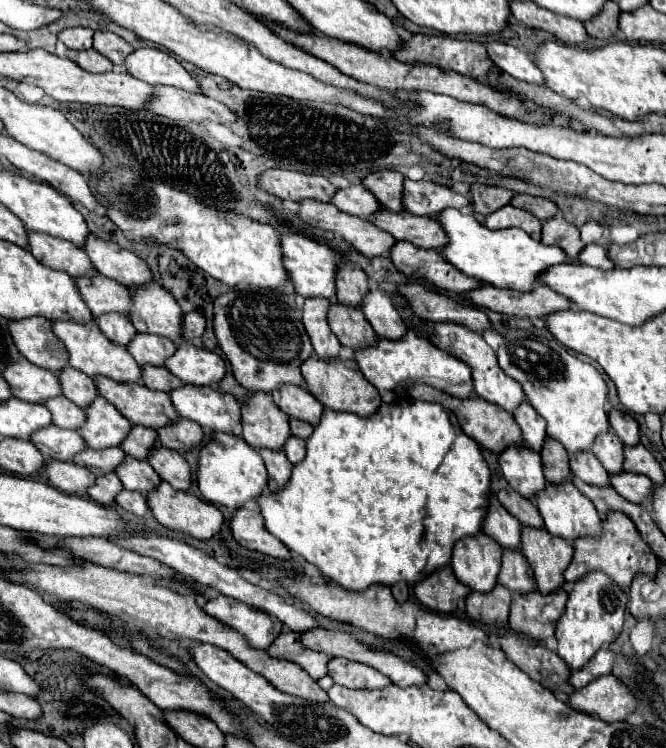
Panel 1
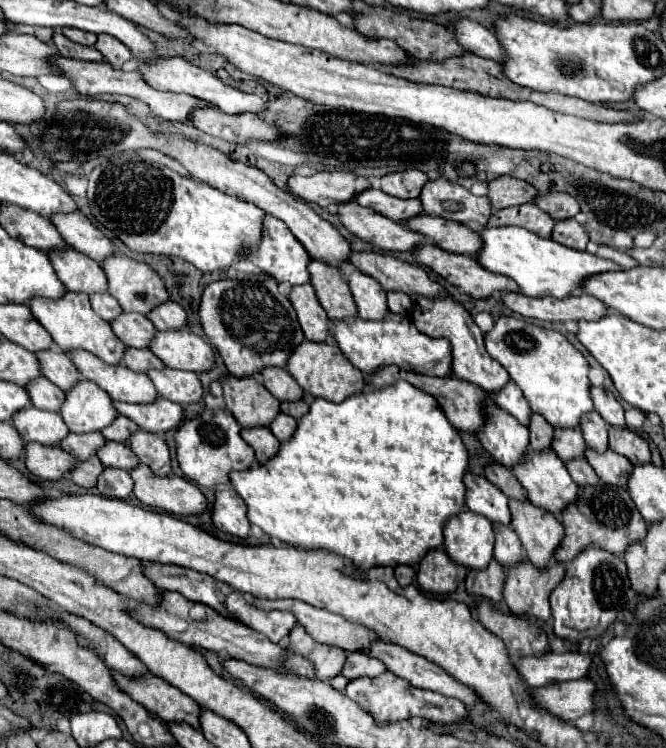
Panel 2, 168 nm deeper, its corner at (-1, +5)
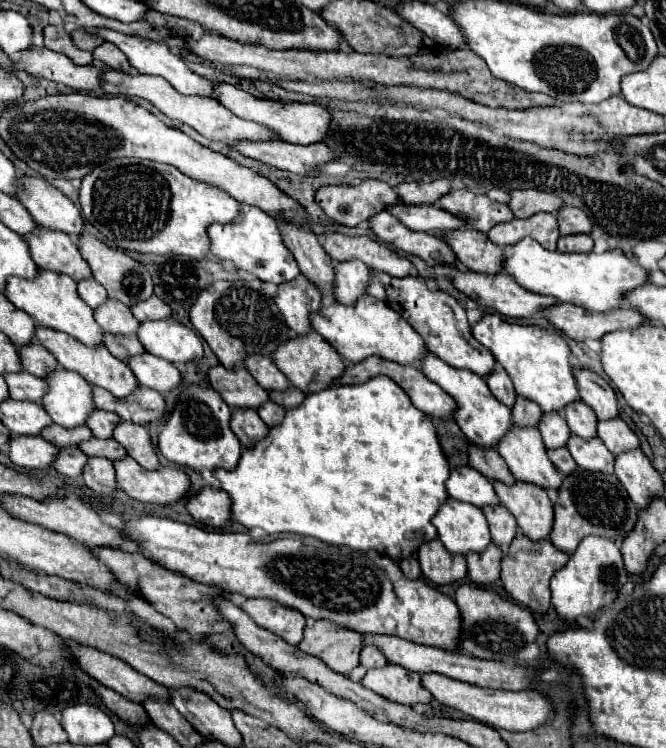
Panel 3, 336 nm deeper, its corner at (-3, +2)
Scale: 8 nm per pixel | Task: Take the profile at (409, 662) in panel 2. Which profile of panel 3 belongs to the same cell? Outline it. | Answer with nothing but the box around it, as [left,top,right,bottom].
[422,674,554,732]

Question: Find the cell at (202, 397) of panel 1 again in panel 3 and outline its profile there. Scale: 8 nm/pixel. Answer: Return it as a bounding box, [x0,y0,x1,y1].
[126,352,182,394]

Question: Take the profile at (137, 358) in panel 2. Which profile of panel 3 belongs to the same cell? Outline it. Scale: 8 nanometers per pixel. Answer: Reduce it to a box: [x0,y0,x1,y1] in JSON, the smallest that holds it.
[104,334,146,360]

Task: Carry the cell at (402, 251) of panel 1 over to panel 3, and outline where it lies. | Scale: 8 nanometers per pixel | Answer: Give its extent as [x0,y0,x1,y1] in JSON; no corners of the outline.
[454,270,558,318]

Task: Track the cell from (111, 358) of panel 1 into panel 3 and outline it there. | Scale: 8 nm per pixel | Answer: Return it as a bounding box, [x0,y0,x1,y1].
[4,270,104,346]

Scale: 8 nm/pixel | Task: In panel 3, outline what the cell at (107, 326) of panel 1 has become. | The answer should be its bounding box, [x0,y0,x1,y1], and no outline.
[78,278,108,308]

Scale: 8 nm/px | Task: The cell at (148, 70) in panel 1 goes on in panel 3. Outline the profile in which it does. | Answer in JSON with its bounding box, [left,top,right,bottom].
[216,84,332,146]

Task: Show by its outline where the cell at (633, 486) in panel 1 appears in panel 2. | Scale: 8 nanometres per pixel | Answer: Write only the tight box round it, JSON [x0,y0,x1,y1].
[586,449,632,487]

